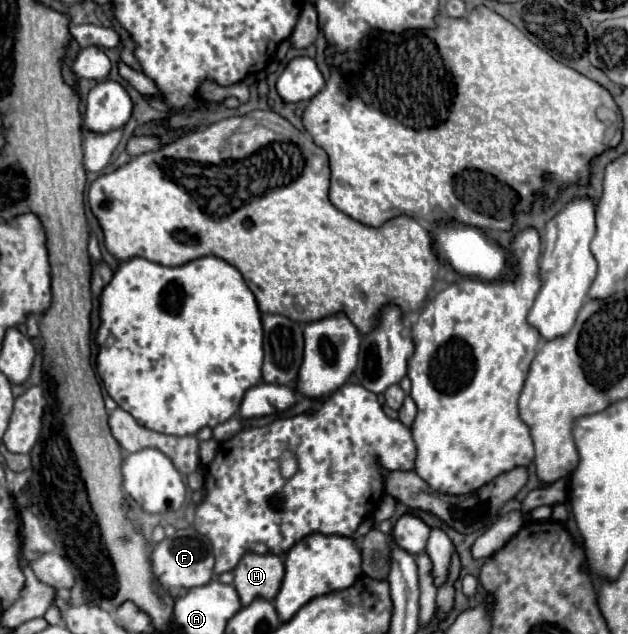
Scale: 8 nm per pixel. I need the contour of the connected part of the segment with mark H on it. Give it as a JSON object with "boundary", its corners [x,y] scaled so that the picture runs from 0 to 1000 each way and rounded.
{"boundary":[[[403,874],[384,880],[371,899],[371,924],[387,956],[396,956],[409,943],[435,946],[451,915],[451,883],[438,874]]]}

